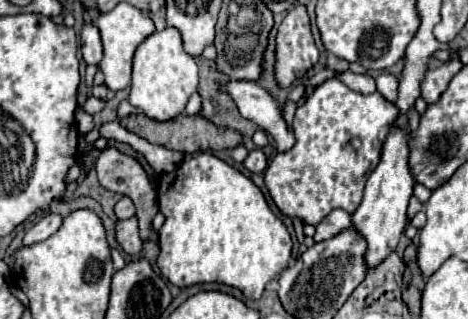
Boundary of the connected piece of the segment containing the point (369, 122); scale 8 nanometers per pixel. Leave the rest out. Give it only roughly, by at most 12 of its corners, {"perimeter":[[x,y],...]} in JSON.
{"perimeter":[[325,80],[265,186],[317,226],[353,214],[397,116],[379,92]]}

